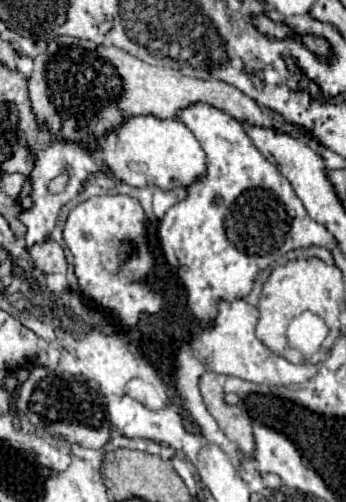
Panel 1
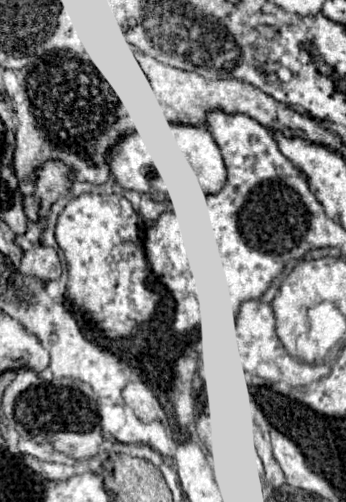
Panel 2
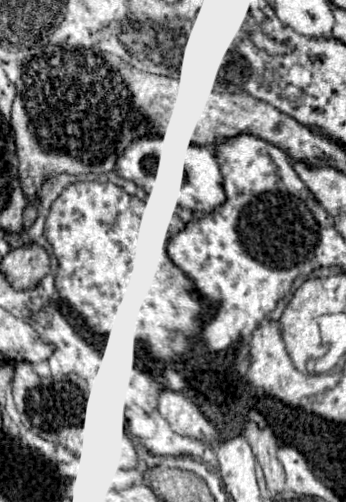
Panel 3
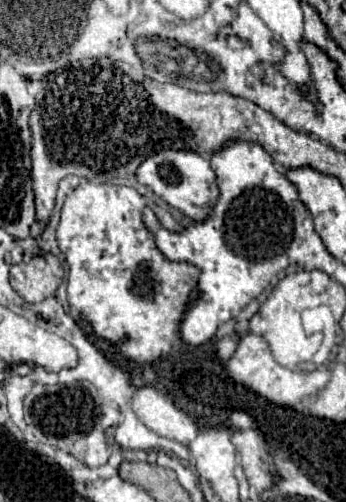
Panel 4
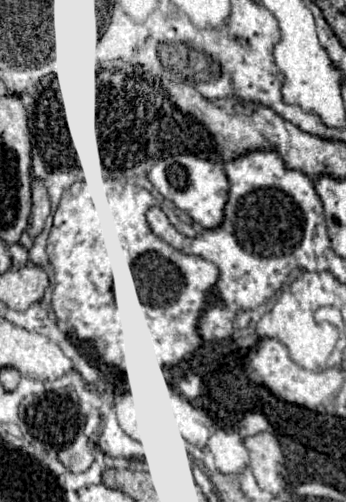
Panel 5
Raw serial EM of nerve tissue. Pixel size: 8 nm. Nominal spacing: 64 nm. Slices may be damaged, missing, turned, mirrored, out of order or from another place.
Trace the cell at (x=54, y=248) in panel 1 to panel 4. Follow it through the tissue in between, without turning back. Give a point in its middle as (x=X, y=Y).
(x=39, y=280)

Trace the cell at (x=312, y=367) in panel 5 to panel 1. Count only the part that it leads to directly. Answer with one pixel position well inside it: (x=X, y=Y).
(x=308, y=284)

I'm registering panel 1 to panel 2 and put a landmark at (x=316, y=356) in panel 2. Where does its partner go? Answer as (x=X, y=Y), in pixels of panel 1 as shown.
(x=307, y=359)

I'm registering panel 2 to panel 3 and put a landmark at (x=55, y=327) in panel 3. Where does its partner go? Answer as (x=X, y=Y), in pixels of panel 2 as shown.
(x=62, y=334)

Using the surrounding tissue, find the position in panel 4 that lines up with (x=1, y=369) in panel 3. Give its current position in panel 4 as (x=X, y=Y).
(x=10, y=372)

